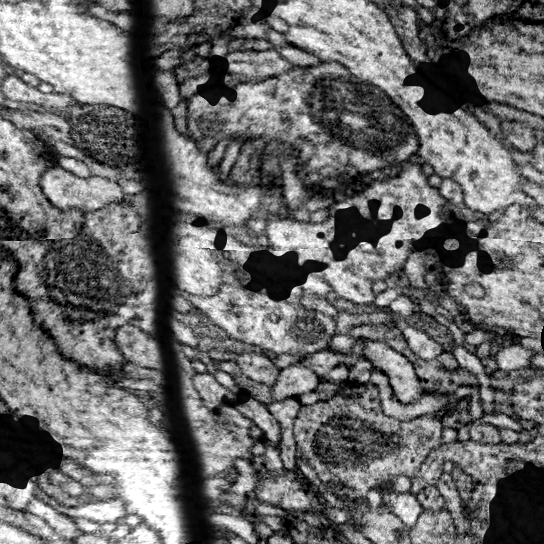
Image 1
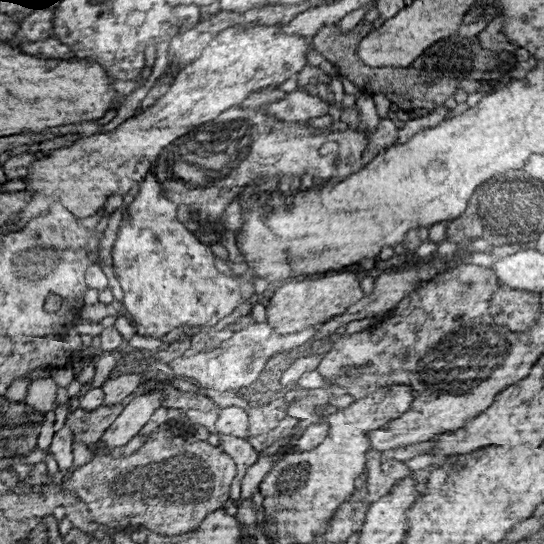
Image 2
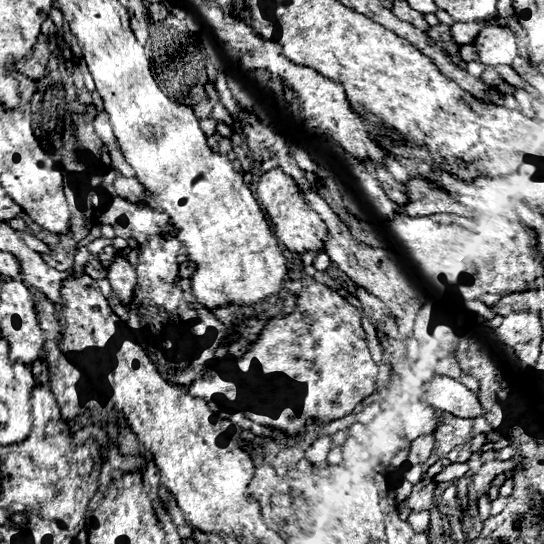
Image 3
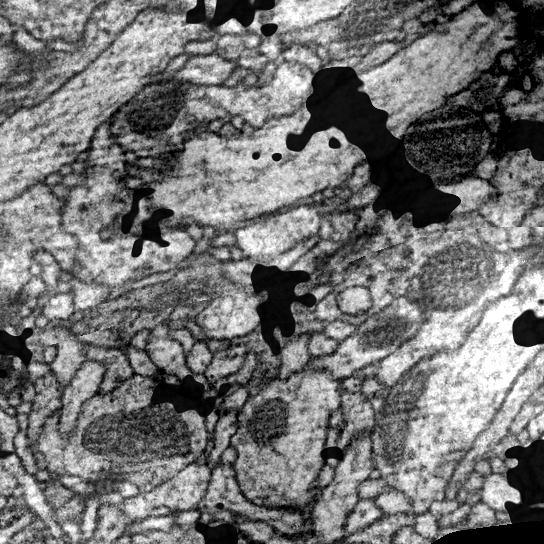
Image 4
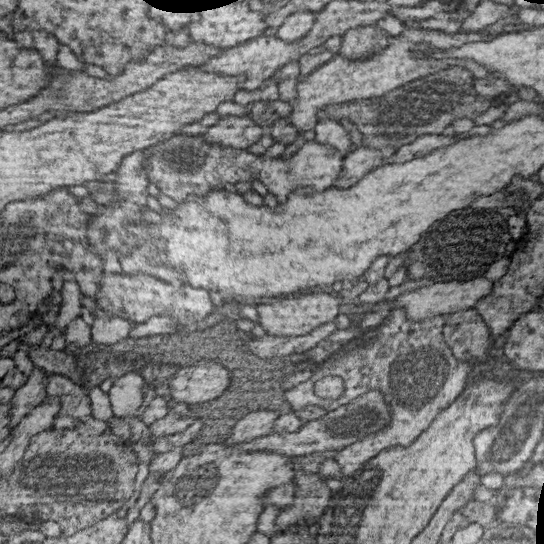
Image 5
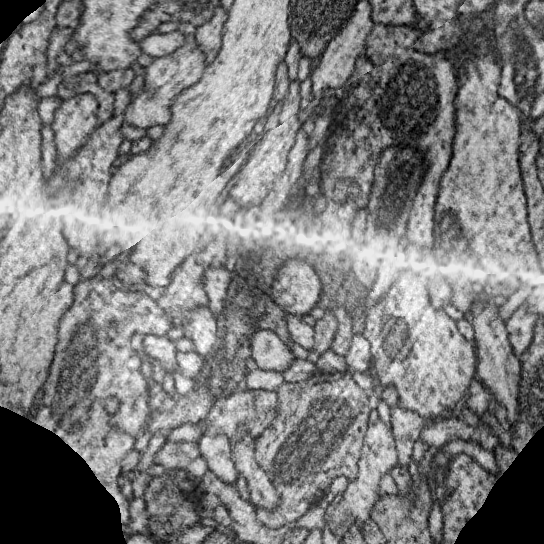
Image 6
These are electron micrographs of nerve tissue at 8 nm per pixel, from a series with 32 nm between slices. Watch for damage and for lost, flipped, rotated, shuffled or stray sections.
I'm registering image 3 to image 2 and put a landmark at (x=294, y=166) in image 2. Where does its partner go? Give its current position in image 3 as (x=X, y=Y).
(x=172, y=268)

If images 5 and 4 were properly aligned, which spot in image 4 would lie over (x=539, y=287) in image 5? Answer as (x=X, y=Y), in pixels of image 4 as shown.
(x=535, y=179)

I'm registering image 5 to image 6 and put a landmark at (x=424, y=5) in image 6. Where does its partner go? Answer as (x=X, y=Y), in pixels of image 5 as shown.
(x=518, y=328)

